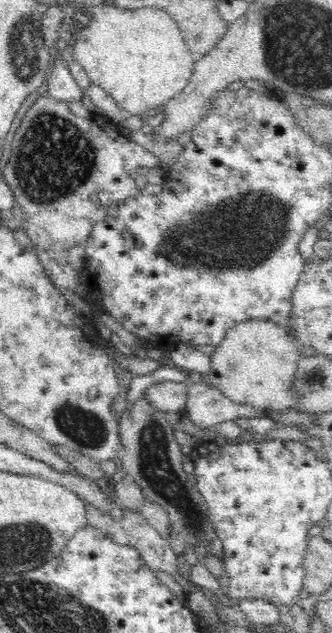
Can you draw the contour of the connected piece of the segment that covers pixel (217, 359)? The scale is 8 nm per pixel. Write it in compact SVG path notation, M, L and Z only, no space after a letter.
M249 320L236 324L224 336L224 340L216 347L216 352L211 357L211 368L203 380L212 387L218 388L223 396L237 404L246 404L256 410L269 410L280 413L296 408L299 402L299 393L293 390L294 378L299 370L299 344L289 337L282 324L268 320Z

